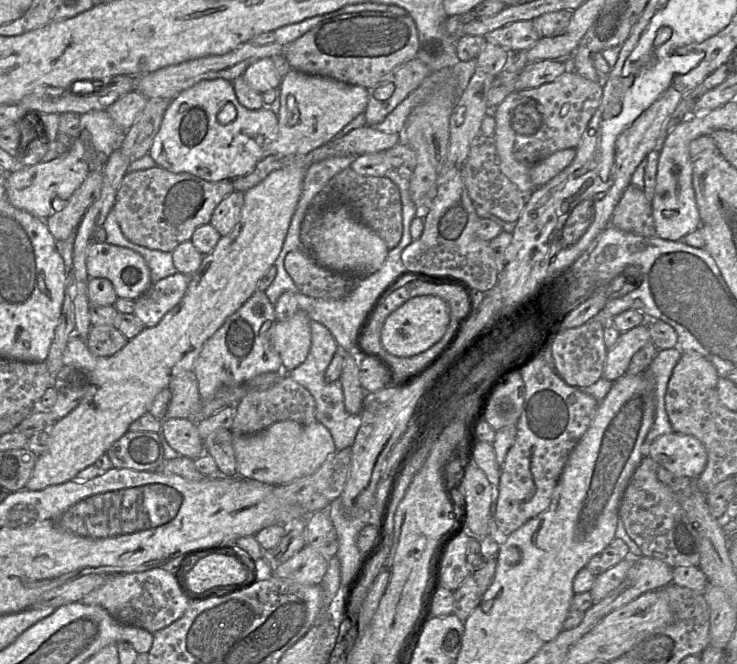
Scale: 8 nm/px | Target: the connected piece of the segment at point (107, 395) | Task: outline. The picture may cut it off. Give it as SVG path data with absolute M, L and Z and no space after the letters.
M287 166L285 168L275 170L271 172L258 185L244 193L244 205L242 207L238 223L228 235L221 236L217 246L211 253L203 257L202 264L200 265L198 270L191 276L189 285L180 302L173 309L171 309L156 326L144 328L143 331L140 332L136 337L130 339L125 345L125 347L123 347L119 352L110 357L99 357L93 355L87 346L86 340L81 339L76 334L71 336L63 353L63 364L78 365L90 371L91 385L87 390L85 396L81 400L80 404L73 411L71 411L63 418L57 420L48 430L43 430L49 432L49 446L45 452L38 455L32 475L27 482L25 489L29 491L39 491L52 485L58 485L73 480L79 472L91 465L94 465L97 459L99 459L103 454L105 454L117 440L119 440L124 434L126 434L126 432L129 430L129 426L134 421L136 421L138 418L140 418L150 410L155 397L162 390L168 388L173 378L183 372L193 371L194 365L199 357L204 343L224 324L228 317L234 314L254 294L254 292L257 290L257 284L260 279L265 275L265 273L269 270L271 266L275 265L275 262L282 250L284 241L286 239L292 217L296 211L302 193L303 182L307 170L308 169L304 168L303 166Z

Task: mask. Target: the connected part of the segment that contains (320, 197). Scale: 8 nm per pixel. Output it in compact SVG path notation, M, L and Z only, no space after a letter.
M348 167L335 175L314 198L309 212L323 216L340 207L348 208L361 222L376 232L389 250L395 248L403 234L402 201L398 186L387 177L365 176Z

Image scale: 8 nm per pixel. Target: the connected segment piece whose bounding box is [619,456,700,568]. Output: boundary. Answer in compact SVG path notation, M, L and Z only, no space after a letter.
M644 456L633 473L621 499L619 517L629 537L643 555L665 562L670 567L698 566L700 537L676 495L662 483L657 470L660 465Z

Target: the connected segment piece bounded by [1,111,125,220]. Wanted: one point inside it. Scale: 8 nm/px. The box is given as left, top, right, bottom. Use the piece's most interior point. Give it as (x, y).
(33, 188)

